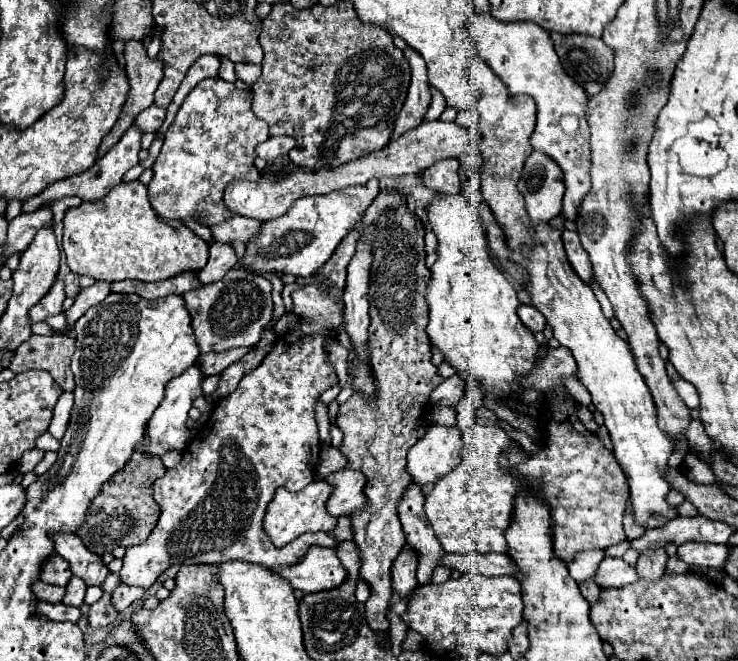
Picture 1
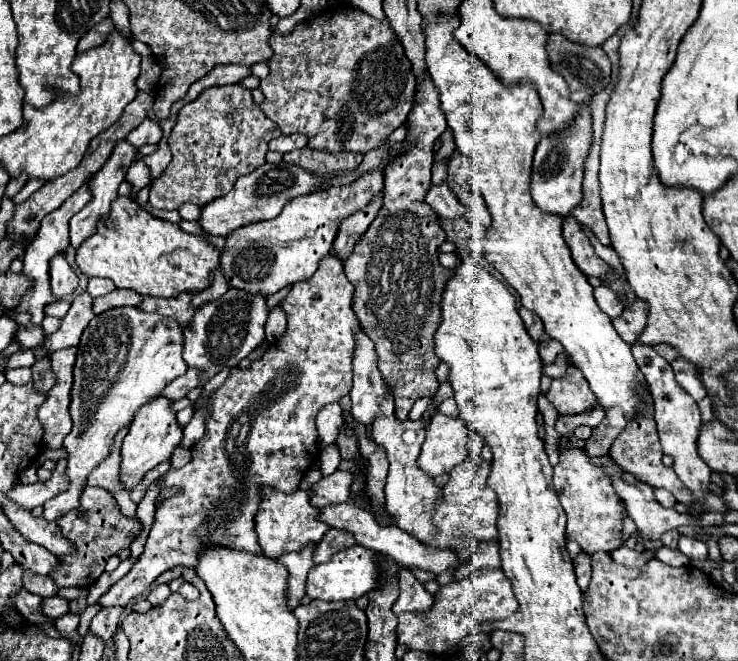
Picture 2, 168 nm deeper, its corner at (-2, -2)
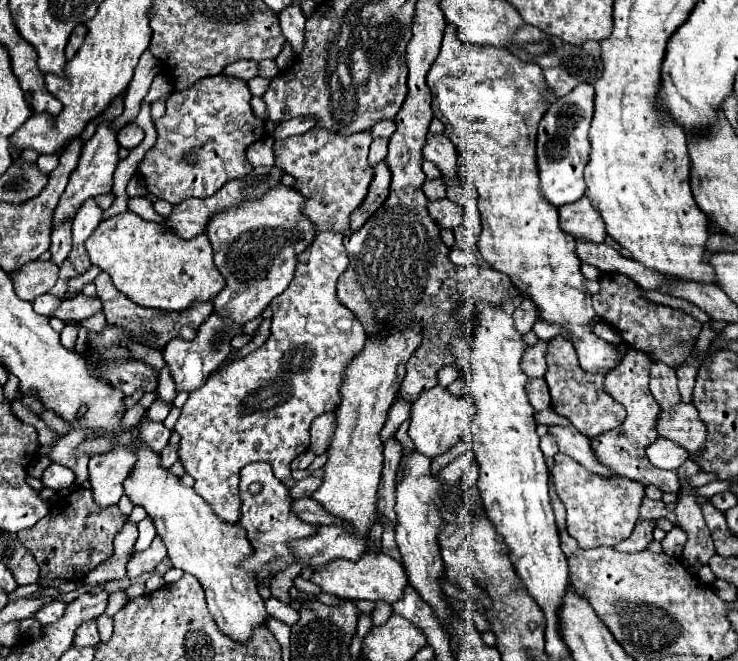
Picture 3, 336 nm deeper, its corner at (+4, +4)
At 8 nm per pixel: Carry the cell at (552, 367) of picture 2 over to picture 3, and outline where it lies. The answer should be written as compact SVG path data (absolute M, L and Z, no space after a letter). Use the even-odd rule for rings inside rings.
M541 339L537 341L537 345L529 347L523 355L521 361L521 369L529 375L529 377L543 377L547 371L547 345L549 341Z

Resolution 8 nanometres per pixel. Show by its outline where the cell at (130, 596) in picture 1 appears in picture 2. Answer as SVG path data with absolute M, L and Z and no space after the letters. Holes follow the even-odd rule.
M117 605L117 607L109 607L109 609L101 609L101 611L93 617L89 631L95 633L95 637L99 637L99 639L105 641L105 643L111 641L115 629L117 629L119 617L121 617L123 611L125 611L125 609L119 607L119 605Z

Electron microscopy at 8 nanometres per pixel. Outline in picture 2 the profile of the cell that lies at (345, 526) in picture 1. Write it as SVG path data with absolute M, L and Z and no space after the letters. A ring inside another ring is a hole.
M329 529L325 533L325 537L319 541L319 545L315 547L315 557L313 557L313 563L325 563L329 561L335 553L339 553L341 549L345 547L351 547L355 545L355 539L351 537L351 533L345 533L345 531L337 531L337 529Z

